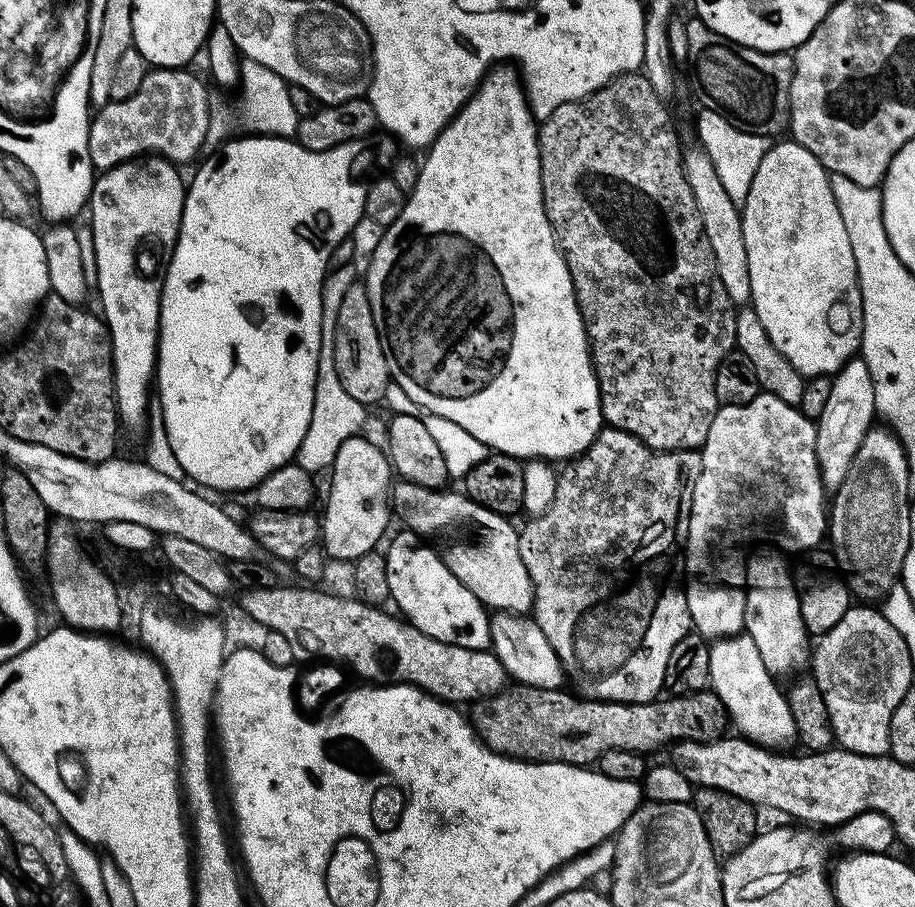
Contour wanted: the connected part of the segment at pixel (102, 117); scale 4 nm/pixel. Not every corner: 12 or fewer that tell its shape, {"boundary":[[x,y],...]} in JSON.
{"boundary":[[152,68],[91,117],[93,169],[205,147],[208,88]]}

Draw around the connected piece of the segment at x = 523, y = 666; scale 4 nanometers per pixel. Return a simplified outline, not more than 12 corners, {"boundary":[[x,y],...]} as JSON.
{"boundary":[[491,613],[491,651],[517,685],[559,688],[566,673],[535,619]]}

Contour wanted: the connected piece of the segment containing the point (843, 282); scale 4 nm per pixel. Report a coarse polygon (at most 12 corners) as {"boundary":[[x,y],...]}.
{"boundary":[[791,138],[742,205],[750,304],[806,378],[860,351],[830,173]]}

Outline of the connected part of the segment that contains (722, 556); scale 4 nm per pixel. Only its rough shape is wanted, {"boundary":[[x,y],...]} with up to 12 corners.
{"boundary":[[717,408],[686,549],[695,631],[744,632],[747,544],[819,549],[816,425]]}

